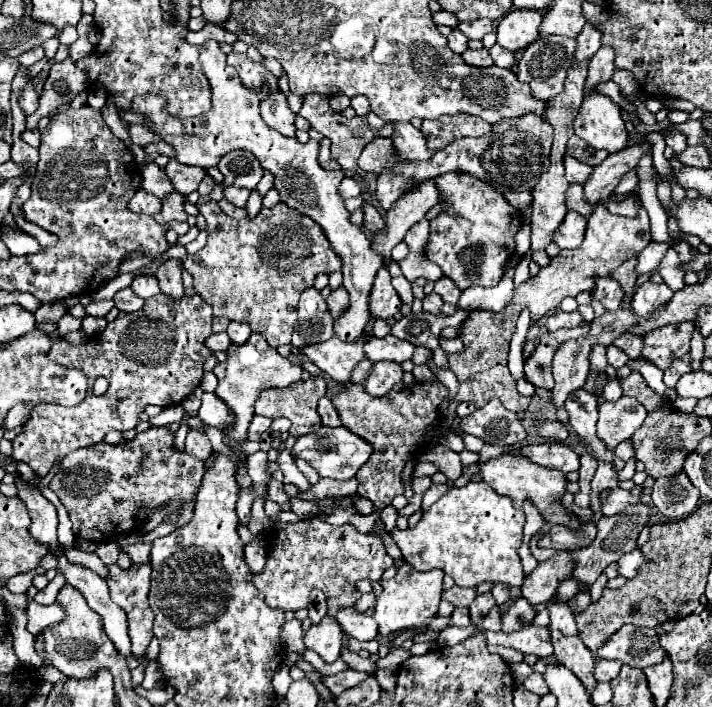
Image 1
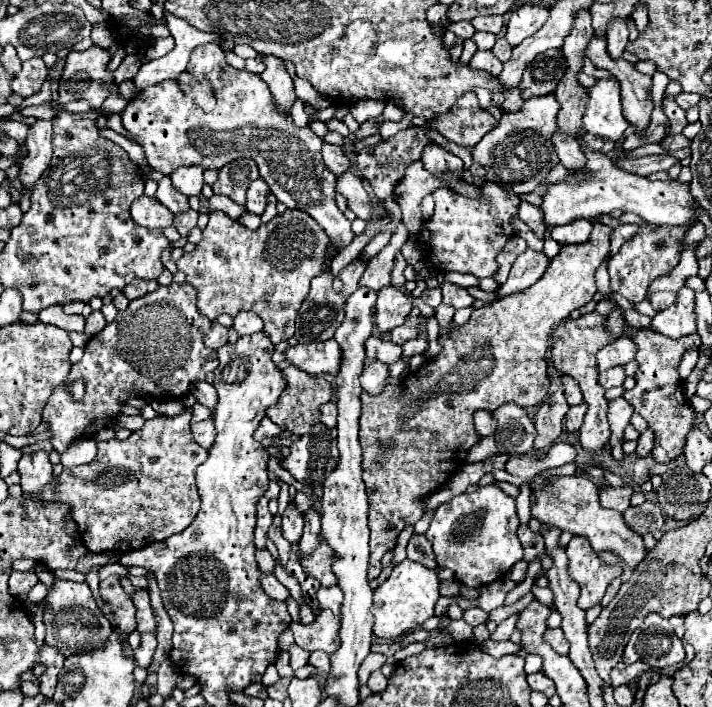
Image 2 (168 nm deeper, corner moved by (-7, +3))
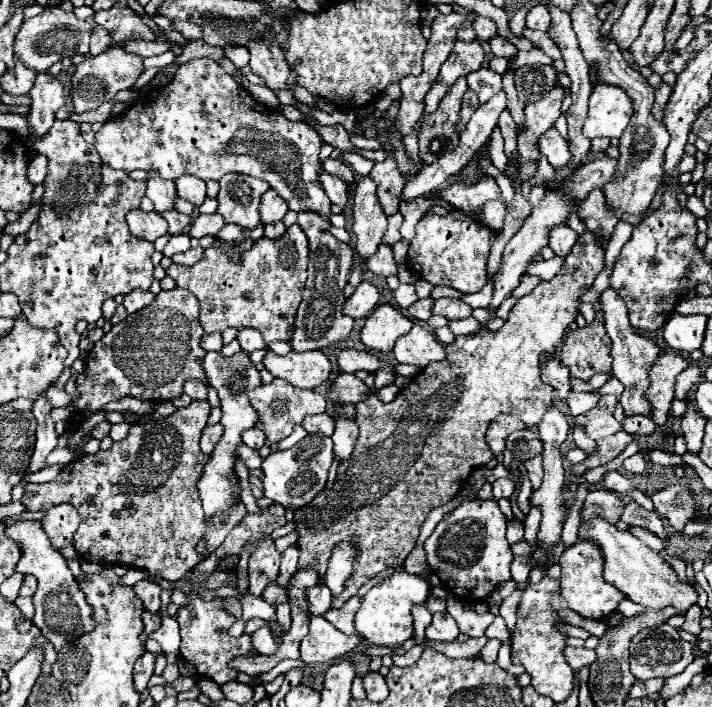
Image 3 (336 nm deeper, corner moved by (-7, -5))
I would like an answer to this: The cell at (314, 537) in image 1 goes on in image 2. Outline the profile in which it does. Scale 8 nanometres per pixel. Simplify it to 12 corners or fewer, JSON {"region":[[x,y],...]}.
{"region":[[318,534],[318,546],[302,556],[302,568],[322,586],[334,586],[334,550]]}

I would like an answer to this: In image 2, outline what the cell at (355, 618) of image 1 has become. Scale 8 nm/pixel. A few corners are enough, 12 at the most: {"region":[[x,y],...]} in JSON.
{"region":[[338,586],[320,588],[316,600],[320,608],[340,616],[344,594]]}

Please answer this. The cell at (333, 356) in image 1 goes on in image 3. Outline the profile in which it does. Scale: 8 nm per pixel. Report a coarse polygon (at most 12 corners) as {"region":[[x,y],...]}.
{"region":[[266,352],[264,368],[298,388],[314,390],[330,376],[320,352]]}

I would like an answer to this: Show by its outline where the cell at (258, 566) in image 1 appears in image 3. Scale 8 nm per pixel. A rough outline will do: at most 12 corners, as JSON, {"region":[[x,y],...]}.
{"region":[[290,604],[276,606],[276,620],[284,634],[292,626]]}

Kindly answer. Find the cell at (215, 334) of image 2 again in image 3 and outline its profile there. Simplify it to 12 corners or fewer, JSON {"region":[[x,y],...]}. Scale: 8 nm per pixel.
{"region":[[218,332],[202,336],[204,350],[220,350],[222,336]]}

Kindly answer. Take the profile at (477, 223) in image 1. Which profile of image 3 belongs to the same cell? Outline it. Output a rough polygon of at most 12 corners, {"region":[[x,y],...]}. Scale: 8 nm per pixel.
{"region":[[428,212],[408,264],[462,294],[486,284],[492,232],[470,216]]}

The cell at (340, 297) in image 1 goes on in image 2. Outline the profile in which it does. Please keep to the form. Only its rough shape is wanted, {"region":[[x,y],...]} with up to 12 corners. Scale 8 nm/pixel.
{"region":[[354,260],[340,272],[342,298],[358,288],[364,266]]}

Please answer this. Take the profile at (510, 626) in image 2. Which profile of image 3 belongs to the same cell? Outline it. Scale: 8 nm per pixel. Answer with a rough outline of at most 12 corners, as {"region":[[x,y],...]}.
{"region":[[488,640],[480,650],[484,662],[496,662],[500,640]]}

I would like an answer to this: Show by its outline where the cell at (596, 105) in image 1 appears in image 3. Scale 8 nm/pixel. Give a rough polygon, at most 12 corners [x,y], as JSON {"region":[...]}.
{"region":[[598,82],[586,138],[620,138],[632,116],[630,96]]}

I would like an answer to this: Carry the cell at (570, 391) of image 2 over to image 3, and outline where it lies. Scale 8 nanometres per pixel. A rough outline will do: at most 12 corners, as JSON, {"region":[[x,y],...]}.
{"region":[[558,356],[542,358],[542,382],[562,400],[572,392],[570,372]]}

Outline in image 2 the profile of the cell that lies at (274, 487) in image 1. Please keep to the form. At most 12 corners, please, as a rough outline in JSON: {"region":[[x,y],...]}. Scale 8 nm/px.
{"region":[[288,504],[282,514],[282,536],[296,542],[304,528],[302,514]]}

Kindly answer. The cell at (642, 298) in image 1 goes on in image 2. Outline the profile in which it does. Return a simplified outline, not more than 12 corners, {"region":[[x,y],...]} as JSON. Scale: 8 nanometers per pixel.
{"region":[[682,286],[652,330],[680,338],[696,332],[694,290]]}

